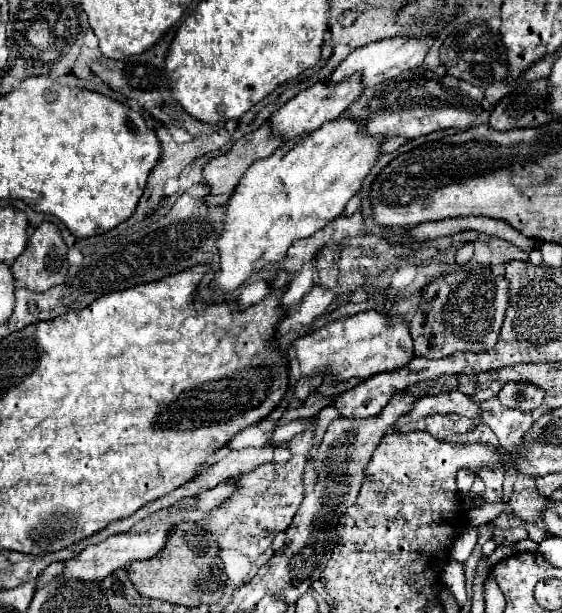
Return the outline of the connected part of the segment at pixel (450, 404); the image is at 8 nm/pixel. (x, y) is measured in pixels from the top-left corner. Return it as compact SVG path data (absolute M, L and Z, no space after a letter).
M446 391L440 395L420 397L414 403L414 409L410 411L410 415L402 417L398 421L398 425L408 423L408 421L418 421L422 417L436 415L436 413L458 413L458 415L464 415L468 419L478 419L478 417L482 417L484 409L478 403L474 403L470 397L462 395L460 391Z

